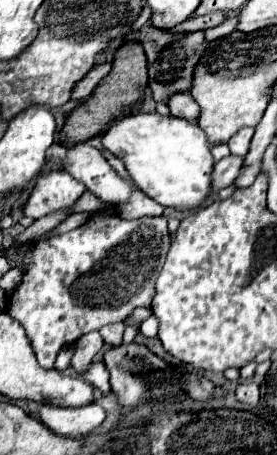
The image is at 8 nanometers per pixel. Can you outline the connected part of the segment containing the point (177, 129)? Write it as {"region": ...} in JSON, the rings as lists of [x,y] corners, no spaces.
{"region":[[[135,113],[107,127],[101,145],[119,157],[135,185],[165,207],[197,207],[211,193],[211,147],[197,123],[173,115]]]}

